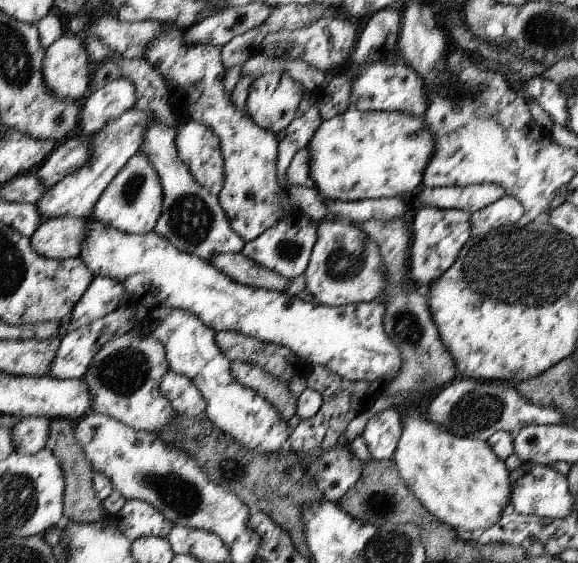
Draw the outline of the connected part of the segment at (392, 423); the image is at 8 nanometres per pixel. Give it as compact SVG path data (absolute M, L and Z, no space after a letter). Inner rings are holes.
M388 409L375 414L363 432L368 452L375 461L392 459L402 434L404 409Z

